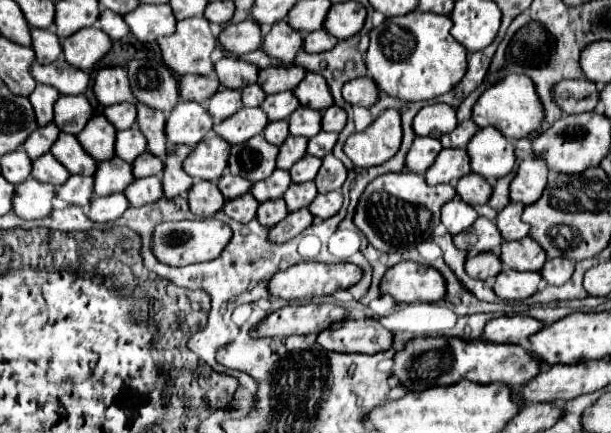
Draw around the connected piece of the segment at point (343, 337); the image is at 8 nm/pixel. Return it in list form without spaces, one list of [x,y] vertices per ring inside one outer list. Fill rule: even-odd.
[[[348,319],[318,335],[324,349],[344,353],[380,353],[392,347],[394,335],[376,319]]]

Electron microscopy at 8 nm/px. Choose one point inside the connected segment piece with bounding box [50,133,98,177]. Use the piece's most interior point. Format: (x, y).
(67, 150)

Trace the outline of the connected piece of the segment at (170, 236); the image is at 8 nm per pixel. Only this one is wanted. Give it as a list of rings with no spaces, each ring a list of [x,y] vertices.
[[[194,219],[194,221],[176,221],[160,223],[154,229],[154,255],[172,267],[184,267],[192,263],[216,259],[232,239],[232,229],[220,219]]]

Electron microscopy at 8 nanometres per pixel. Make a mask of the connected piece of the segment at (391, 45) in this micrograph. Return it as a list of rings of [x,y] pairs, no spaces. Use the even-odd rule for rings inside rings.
[[[412,11],[402,17],[390,17],[370,31],[370,49],[366,69],[378,89],[402,101],[428,101],[454,89],[468,69],[468,51],[450,35],[452,19],[448,15]]]

